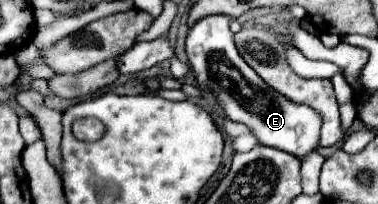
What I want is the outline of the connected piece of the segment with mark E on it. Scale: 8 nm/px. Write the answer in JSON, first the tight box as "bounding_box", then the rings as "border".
{"bounding_box":[186,16,322,160],"border":[[[206,16],[192,26],[186,38],[186,54],[190,70],[200,88],[210,90],[222,112],[232,122],[246,124],[260,144],[284,150],[300,160],[318,148],[322,118],[308,104],[294,104],[280,92],[274,92],[266,82],[242,60],[234,46],[234,34],[228,28],[228,16]]]}

